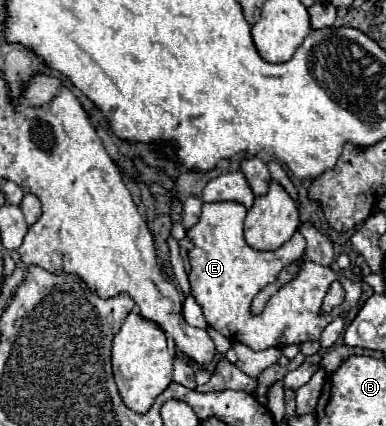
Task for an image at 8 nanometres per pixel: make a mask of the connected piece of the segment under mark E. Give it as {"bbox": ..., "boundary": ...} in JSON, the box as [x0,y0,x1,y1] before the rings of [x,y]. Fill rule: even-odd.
{"bbox":[186,201,362,349],"boundary":[[[222,201],[222,203],[204,203],[202,207],[202,215],[200,215],[200,221],[186,233],[192,243],[194,243],[194,249],[188,251],[188,257],[190,257],[190,273],[188,273],[188,279],[190,279],[190,287],[192,287],[192,293],[196,297],[196,301],[202,305],[202,311],[204,311],[204,317],[208,321],[208,325],[216,331],[220,331],[224,337],[228,337],[232,343],[244,343],[248,345],[250,349],[268,349],[268,347],[284,347],[288,343],[296,343],[296,345],[302,345],[306,341],[318,341],[324,327],[334,319],[338,317],[340,313],[352,309],[358,305],[358,299],[362,295],[362,283],[360,281],[350,281],[346,279],[344,275],[338,275],[334,273],[330,267],[324,267],[320,263],[304,263],[298,277],[294,281],[290,281],[288,285],[284,285],[276,295],[272,295],[264,307],[264,311],[260,315],[252,315],[250,311],[250,305],[252,299],[268,285],[268,283],[274,283],[278,273],[282,271],[282,267],[290,265],[292,261],[300,259],[304,255],[304,249],[306,249],[306,243],[304,243],[304,237],[296,231],[296,235],[284,243],[284,247],[280,247],[278,251],[256,251],[252,247],[246,245],[244,241],[244,235],[242,235],[242,221],[244,221],[244,215],[246,215],[246,207],[240,205],[240,203],[232,203],[232,201]],[[334,281],[340,281],[340,285],[344,287],[344,301],[342,305],[334,307],[330,313],[322,313],[322,303],[324,303],[324,297],[330,289],[330,285]]]}

